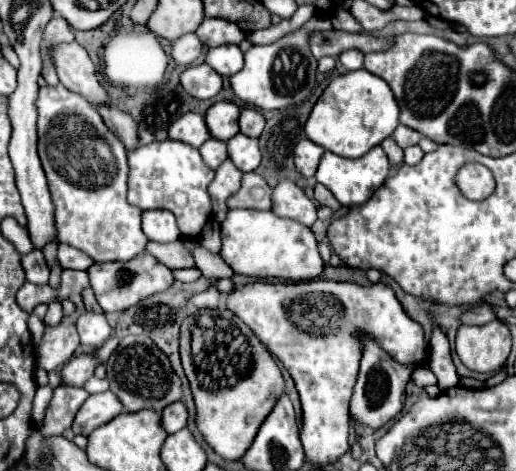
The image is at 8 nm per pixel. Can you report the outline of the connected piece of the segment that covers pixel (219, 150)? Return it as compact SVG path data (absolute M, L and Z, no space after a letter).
M215 138L207 140L207 144L203 144L203 146L199 148L199 152L201 152L203 162L205 162L209 168L213 168L213 170L227 158L227 146L225 146L225 142L219 142L219 140L215 140Z

